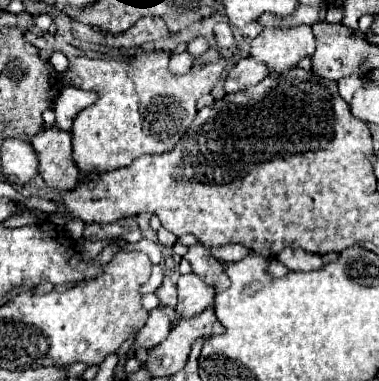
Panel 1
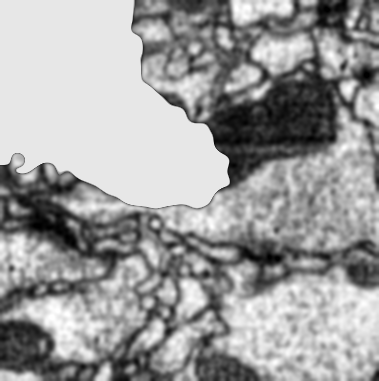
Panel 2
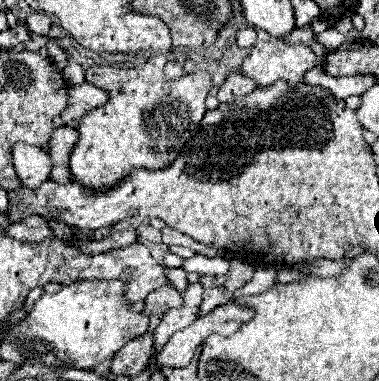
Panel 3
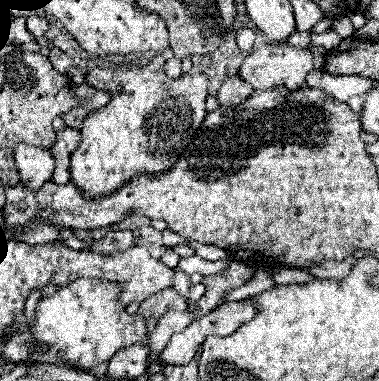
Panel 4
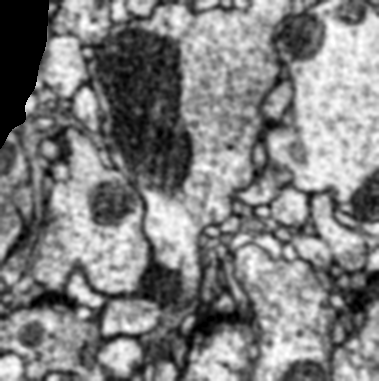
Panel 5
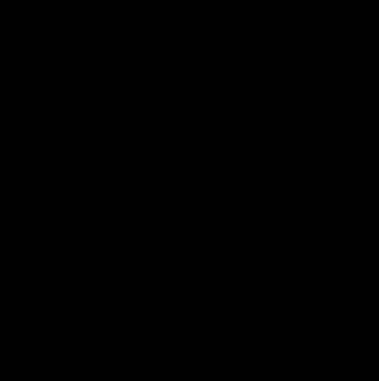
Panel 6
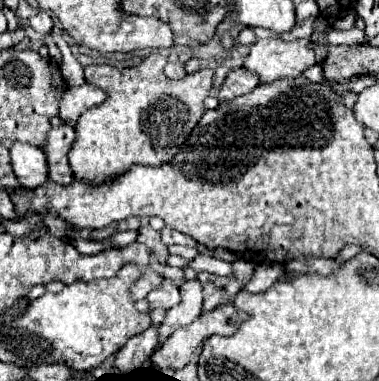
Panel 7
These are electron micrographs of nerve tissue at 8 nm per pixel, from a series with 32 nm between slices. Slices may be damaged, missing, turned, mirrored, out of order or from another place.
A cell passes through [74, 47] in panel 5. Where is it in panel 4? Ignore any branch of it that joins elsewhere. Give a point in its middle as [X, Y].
[270, 65]

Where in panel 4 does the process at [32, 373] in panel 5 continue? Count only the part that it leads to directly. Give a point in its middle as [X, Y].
[18, 107]

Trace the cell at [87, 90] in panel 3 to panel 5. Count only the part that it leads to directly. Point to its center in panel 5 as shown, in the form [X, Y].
[78, 290]

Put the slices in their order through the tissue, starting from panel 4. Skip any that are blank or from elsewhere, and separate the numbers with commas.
4, 3, 7, 2, 1, 5

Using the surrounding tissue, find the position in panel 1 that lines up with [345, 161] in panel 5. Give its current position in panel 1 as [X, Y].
[252, 336]

